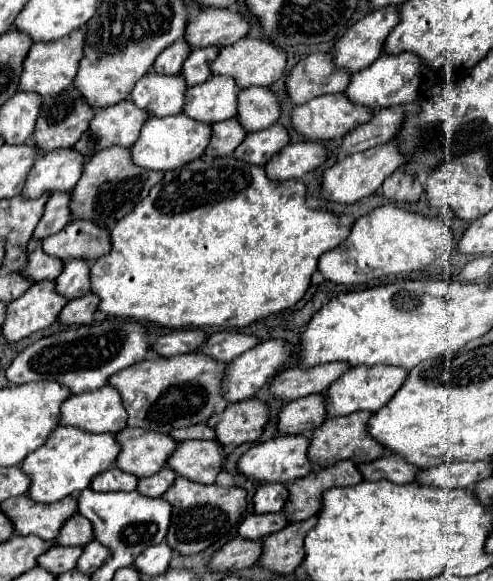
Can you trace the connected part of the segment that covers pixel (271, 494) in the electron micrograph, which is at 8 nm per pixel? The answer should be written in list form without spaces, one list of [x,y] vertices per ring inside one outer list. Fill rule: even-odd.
[[[263,483],[255,497],[253,497],[253,507],[255,513],[275,513],[281,511],[287,499],[287,487],[281,483]]]

